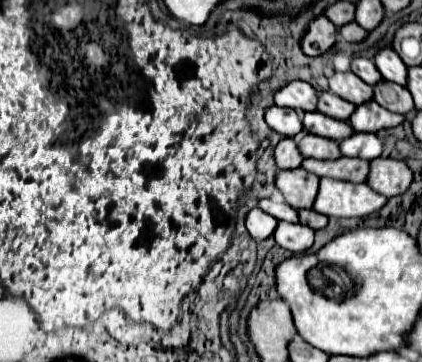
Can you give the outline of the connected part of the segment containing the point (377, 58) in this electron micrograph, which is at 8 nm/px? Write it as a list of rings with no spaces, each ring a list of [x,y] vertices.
[[[379,48],[373,56],[373,64],[377,66],[377,70],[381,72],[381,76],[385,80],[397,82],[401,86],[405,86],[405,64],[401,62],[401,58],[391,50],[391,48]]]

